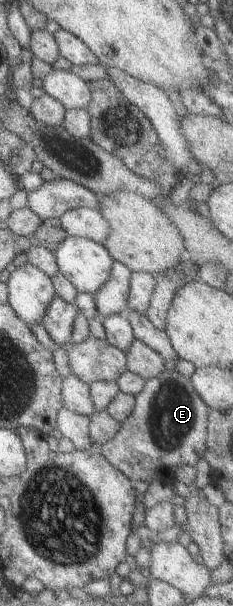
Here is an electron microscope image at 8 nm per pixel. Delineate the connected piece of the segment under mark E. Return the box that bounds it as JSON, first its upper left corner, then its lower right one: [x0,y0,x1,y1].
[100,370,210,484]

